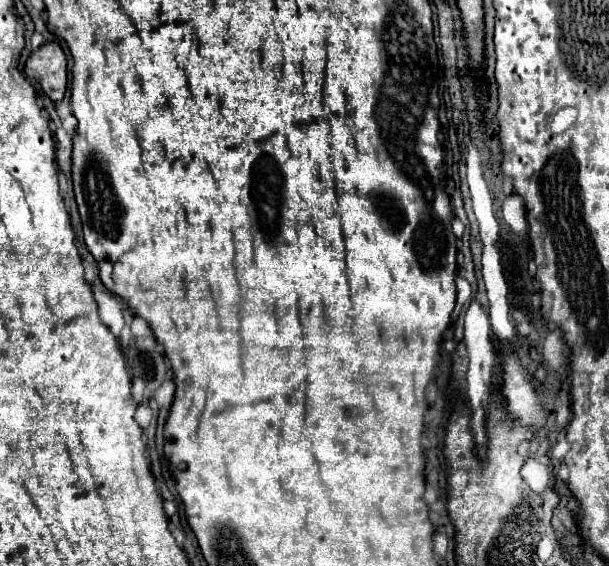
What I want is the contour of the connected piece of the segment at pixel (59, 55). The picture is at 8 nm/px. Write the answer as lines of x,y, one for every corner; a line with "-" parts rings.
47,42
25,62
27,78
41,84
43,92
59,104
67,90
67,58
57,42

